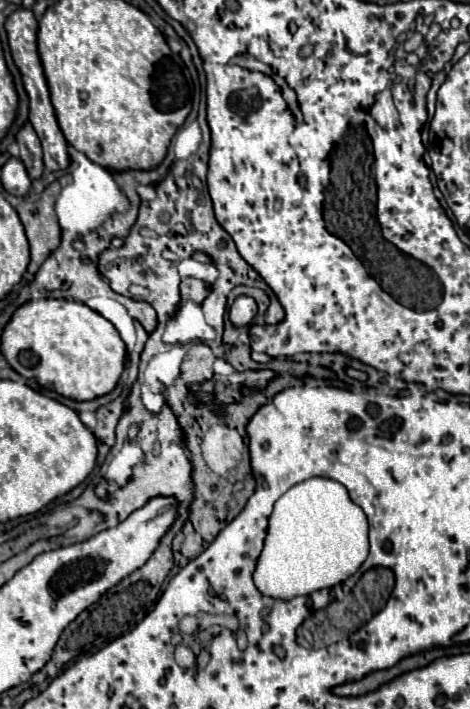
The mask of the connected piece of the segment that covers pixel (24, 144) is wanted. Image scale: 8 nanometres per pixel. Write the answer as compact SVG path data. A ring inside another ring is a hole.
M24 125L24 129L20 129L16 133L16 141L20 147L20 159L30 175L30 179L40 179L42 171L44 171L44 163L42 163L42 147L40 147L40 139L36 137L32 125Z

